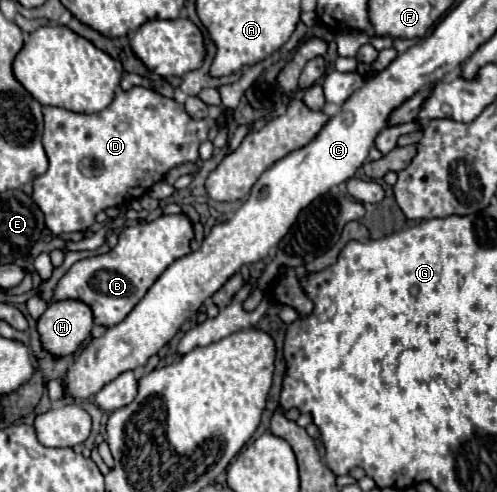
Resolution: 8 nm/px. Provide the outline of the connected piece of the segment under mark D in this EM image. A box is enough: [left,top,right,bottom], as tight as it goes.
[32,86,210,234]

